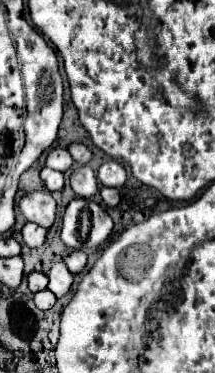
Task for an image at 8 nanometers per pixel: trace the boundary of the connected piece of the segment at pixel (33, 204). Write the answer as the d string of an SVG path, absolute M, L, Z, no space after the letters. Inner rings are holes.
M49 190L25 194L19 202L19 210L27 222L35 222L43 228L51 228L55 222L55 198Z

